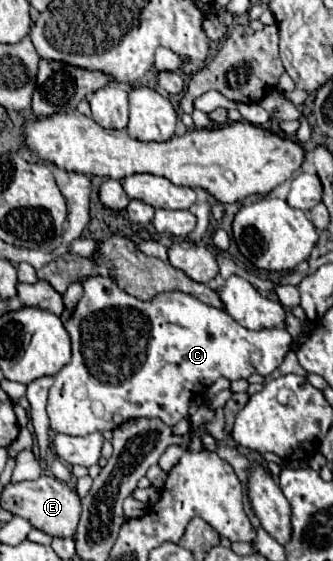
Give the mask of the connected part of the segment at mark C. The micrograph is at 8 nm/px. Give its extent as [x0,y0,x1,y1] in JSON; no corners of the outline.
[47,275,291,437]

